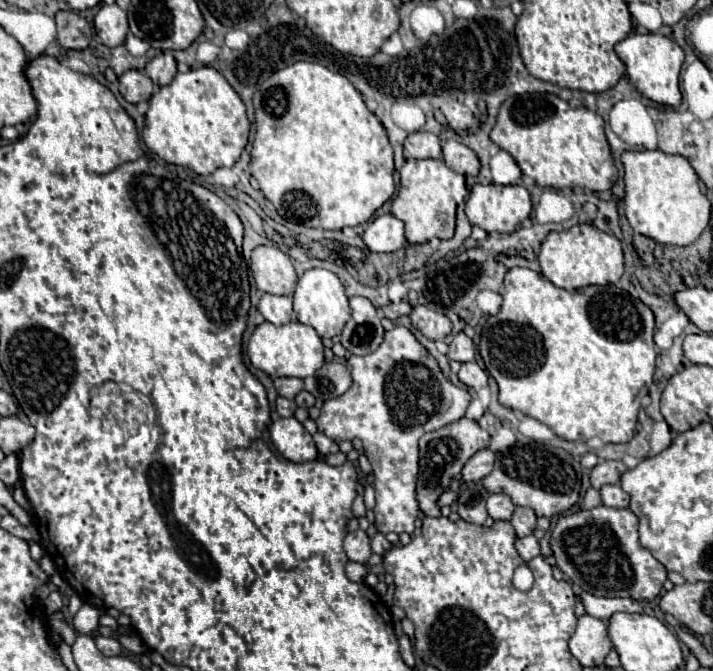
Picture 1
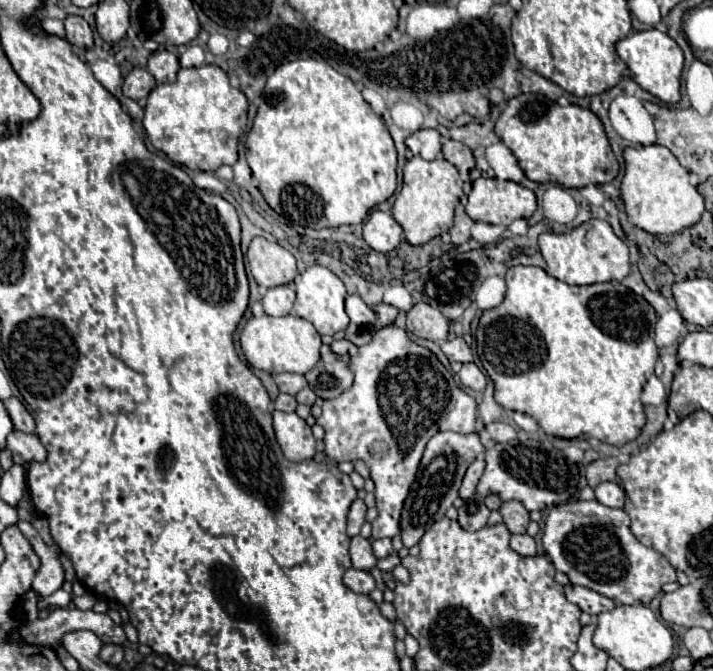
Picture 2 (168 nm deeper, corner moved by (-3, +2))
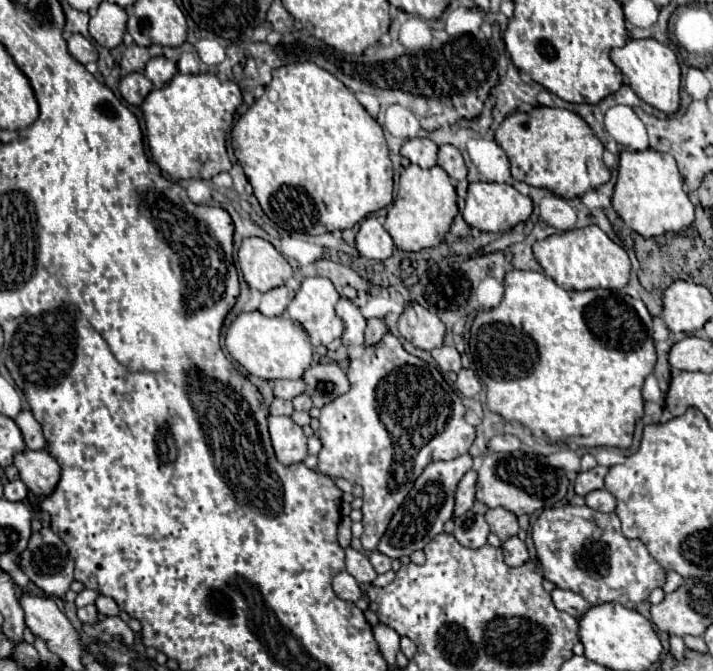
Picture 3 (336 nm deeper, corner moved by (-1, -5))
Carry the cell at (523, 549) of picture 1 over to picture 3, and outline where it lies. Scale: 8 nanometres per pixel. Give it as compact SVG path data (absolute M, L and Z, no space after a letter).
M511 537L509 541L505 541L501 545L501 549L503 549L507 565L511 565L511 567L519 567L519 565L523 565L529 559L527 545L519 537Z

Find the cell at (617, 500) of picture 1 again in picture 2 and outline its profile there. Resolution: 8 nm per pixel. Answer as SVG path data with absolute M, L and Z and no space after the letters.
M601 482L595 488L595 498L609 508L623 508L625 504L625 492L617 482Z

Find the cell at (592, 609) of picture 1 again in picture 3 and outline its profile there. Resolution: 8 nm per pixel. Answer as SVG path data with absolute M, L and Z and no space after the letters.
M555 589L555 591L551 593L551 597L553 597L553 603L555 603L557 609L561 609L561 611L573 615L575 619L583 617L583 613L587 613L587 609L591 607L583 597L579 597L579 595L573 593L573 591Z

